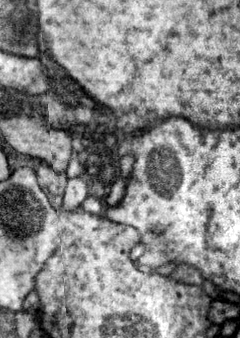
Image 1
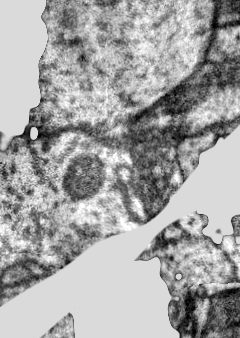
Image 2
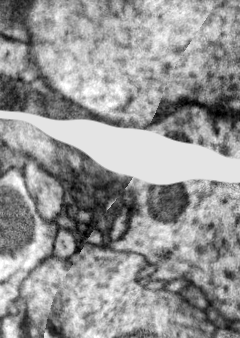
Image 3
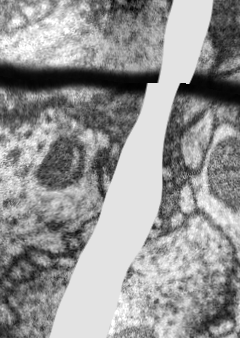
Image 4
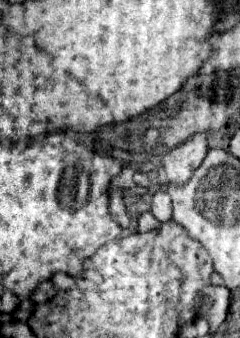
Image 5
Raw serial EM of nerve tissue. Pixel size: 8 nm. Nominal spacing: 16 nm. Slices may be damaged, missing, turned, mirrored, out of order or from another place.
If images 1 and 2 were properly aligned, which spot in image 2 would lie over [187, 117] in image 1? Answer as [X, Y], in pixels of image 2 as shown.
[64, 128]

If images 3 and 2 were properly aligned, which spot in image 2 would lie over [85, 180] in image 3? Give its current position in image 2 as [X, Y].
[152, 134]

